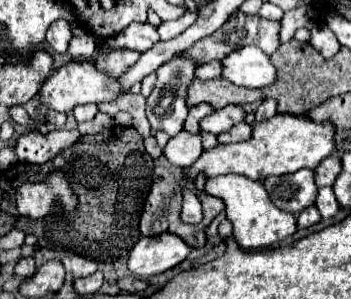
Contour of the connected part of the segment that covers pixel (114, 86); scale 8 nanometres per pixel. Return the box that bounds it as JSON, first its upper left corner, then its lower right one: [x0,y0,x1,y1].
[38,62,120,112]

